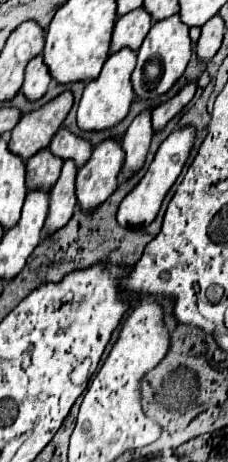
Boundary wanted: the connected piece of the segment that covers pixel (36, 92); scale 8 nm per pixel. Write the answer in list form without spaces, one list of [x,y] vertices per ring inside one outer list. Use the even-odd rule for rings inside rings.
[[[37,55],[37,57],[35,57],[35,59],[31,59],[31,61],[29,61],[29,65],[27,65],[25,81],[23,81],[21,91],[27,95],[27,99],[35,101],[35,99],[39,99],[39,97],[43,97],[43,95],[45,95],[45,91],[47,91],[47,87],[49,87],[49,83],[51,83],[51,79],[53,79],[53,77],[51,77],[49,67],[45,65],[43,57],[41,57],[41,55]]]

